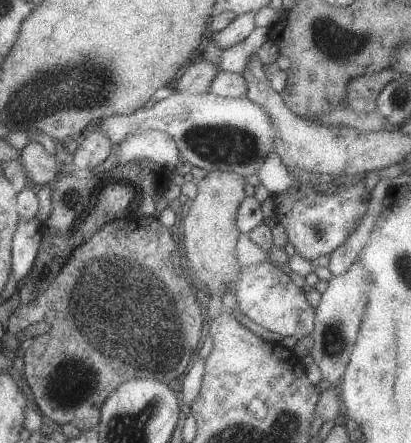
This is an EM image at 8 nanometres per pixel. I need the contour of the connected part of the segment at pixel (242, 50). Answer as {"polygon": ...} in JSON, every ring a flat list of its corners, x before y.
{"polygon":[[256,26,244,41,222,49,219,66,222,70,242,74,250,56,268,39,268,28]]}

